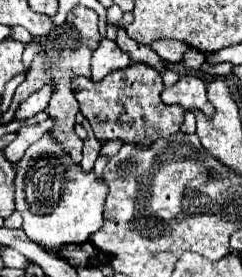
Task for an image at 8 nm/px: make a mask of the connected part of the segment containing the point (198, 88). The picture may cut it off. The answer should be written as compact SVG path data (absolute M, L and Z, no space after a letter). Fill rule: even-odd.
M179 76L173 86L167 86L161 94L161 100L167 104L181 104L185 110L199 108L205 114L213 112L213 104L207 100L205 80L199 76Z

